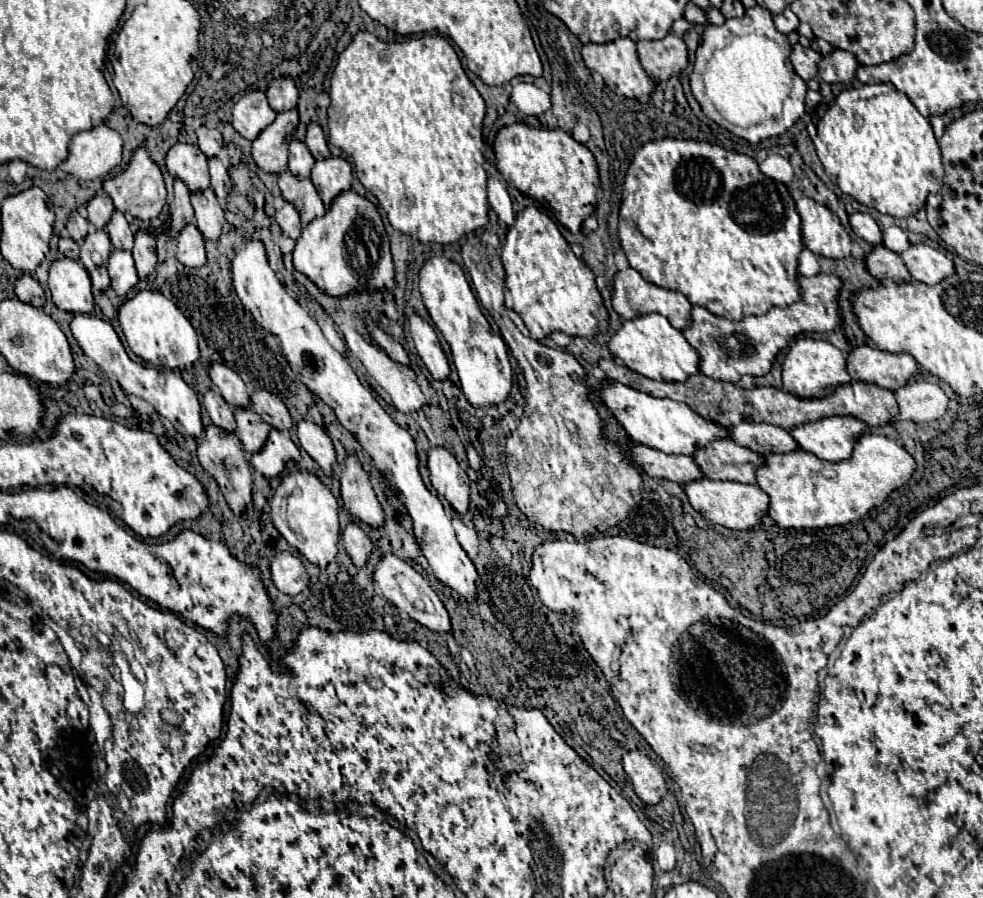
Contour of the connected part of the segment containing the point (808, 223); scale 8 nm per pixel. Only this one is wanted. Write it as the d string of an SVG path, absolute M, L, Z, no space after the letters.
M802 197L796 201L796 207L802 217L804 245L810 251L830 259L850 257L850 235L826 205L810 197Z

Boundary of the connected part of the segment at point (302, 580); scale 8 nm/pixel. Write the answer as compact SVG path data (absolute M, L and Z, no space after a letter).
M290 551L278 553L270 561L270 573L272 573L272 581L274 581L276 589L290 597L298 595L300 591L304 591L308 587L308 575L304 571L304 565Z

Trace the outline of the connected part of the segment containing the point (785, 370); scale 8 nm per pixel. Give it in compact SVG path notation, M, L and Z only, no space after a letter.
M800 337L792 343L784 365L782 365L782 381L784 391L800 397L800 399L816 399L834 393L838 385L850 383L850 375L846 371L846 359L842 351L828 341L818 341L810 337Z

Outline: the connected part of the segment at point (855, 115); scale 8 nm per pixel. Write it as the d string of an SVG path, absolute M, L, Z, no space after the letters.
M892 83L862 85L858 89L852 87L842 91L834 105L828 107L824 117L818 121L817 138L813 143L832 183L836 183L858 203L874 207L880 213L892 217L910 217L924 207L928 193L936 193L942 187L944 165L932 127L928 119L922 117L920 111L910 103L910 99Z

